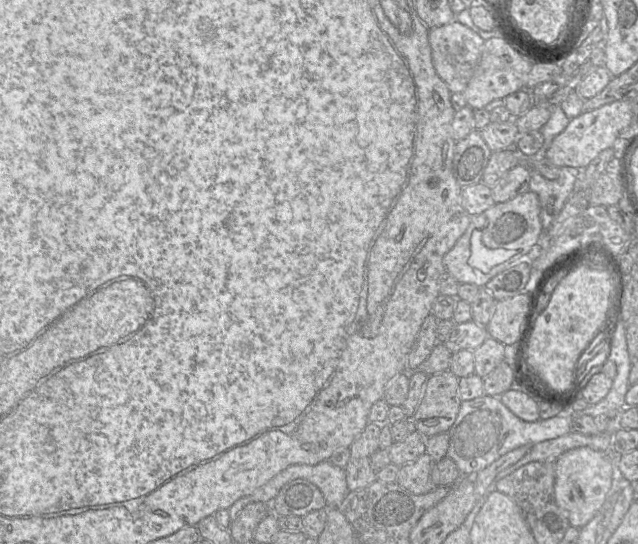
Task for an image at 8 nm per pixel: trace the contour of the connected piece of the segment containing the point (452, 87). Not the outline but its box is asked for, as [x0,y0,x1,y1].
[429,19,485,93]

